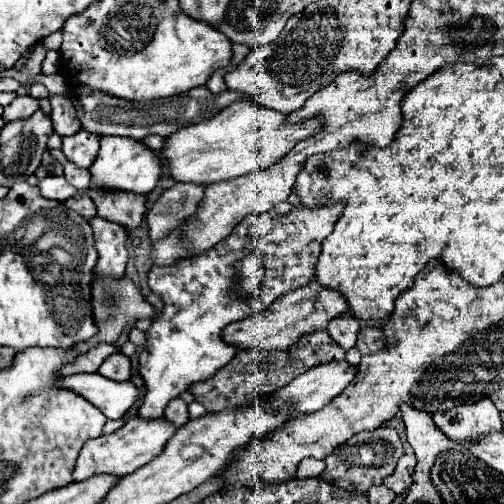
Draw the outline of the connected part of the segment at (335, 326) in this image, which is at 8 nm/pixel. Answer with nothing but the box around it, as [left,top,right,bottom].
[328,313,360,351]

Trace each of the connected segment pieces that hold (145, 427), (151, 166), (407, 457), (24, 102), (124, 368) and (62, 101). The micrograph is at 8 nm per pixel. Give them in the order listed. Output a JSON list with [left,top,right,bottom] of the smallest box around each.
[[74,417,176,481],[90,137,162,195],[384,453,416,495],[2,95,38,123],[98,353,132,381],[50,95,80,135]]

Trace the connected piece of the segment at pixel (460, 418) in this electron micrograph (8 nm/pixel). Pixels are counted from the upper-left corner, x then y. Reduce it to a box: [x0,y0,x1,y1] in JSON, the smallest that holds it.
[444,399,502,441]

